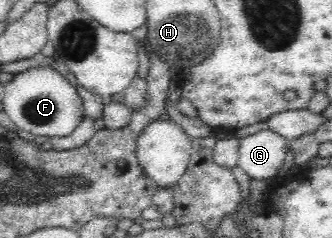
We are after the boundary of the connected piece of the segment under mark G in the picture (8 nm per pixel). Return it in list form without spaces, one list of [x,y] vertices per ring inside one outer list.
[[[268,129],[239,139],[237,166],[251,180],[265,180],[279,177],[287,168],[286,141]]]

